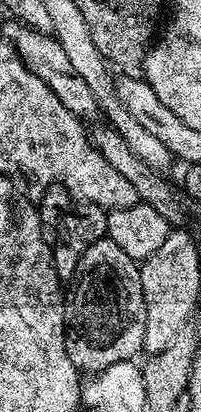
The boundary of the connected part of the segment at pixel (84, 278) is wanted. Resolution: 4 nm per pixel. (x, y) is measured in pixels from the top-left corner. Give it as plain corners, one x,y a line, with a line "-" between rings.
102,237
82,252
70,285
64,304
64,335
70,364
77,372
95,376
110,368
110,364
133,361
135,354
144,349
147,320
137,259
126,256
114,240

